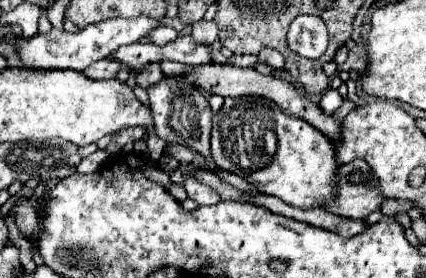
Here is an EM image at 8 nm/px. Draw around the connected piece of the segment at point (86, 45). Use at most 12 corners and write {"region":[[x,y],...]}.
{"region":[[108,19],[76,33],[16,37],[20,59],[84,71],[158,21]]}

